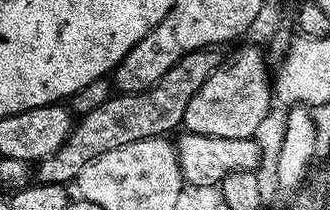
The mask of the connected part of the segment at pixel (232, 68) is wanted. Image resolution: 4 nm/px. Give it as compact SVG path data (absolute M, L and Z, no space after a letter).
M242 46L227 53L222 62L204 80L204 88L188 100L182 126L191 134L252 138L259 132L272 103L272 70L266 67L267 55L258 46Z

